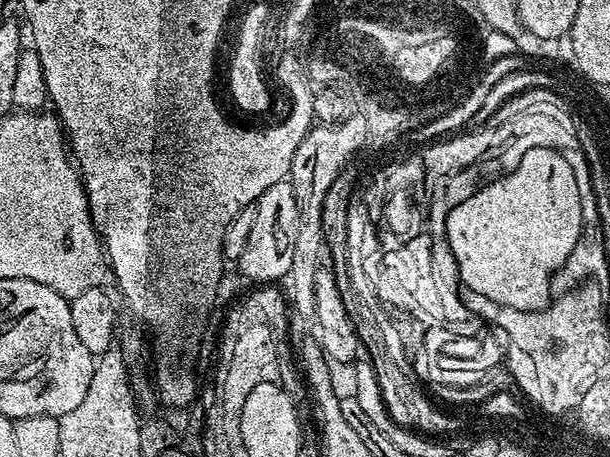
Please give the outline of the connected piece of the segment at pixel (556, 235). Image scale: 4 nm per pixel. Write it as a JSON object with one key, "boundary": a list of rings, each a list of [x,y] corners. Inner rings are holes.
{"boundary":[[[539,146],[525,148],[518,166],[493,180],[451,209],[446,219],[448,254],[457,262],[462,281],[482,300],[489,299],[501,307],[538,311],[550,302],[550,276],[568,261],[580,241],[582,215],[575,173],[560,150]]]}

